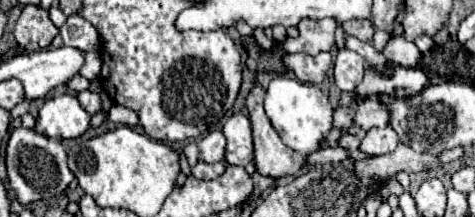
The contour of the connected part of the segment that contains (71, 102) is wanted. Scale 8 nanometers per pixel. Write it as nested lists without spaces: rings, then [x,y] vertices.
[[[70,93],[48,99],[36,119],[34,131],[50,139],[74,139],[80,137],[90,125],[90,113],[86,113],[78,99]]]

